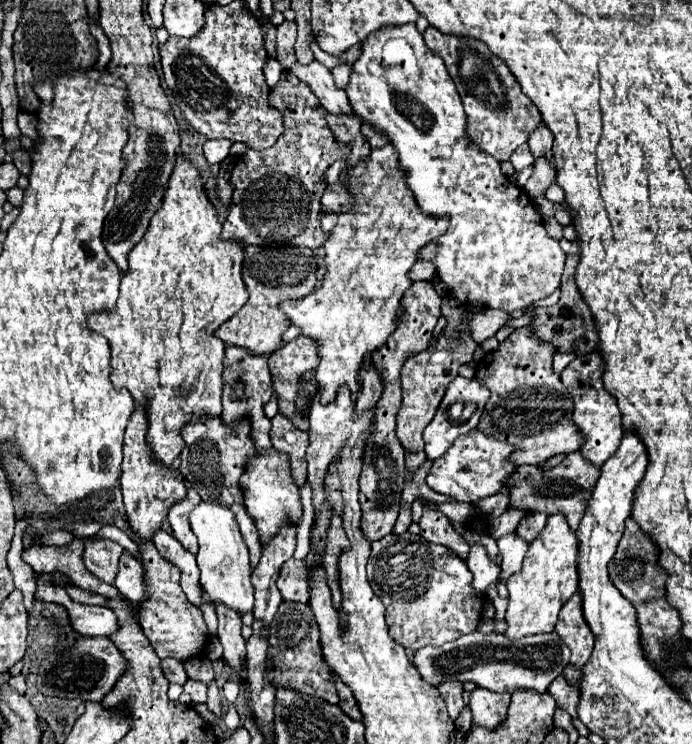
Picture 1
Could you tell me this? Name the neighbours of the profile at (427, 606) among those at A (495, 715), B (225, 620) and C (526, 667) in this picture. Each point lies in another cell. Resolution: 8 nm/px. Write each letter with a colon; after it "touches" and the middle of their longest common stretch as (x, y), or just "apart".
A: apart
B: apart
C: touches (445, 642)

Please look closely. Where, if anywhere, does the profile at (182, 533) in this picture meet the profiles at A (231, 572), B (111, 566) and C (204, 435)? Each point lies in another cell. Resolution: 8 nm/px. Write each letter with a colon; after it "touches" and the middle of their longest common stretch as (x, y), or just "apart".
A: touches (191, 528)
B: apart
C: touches (196, 492)

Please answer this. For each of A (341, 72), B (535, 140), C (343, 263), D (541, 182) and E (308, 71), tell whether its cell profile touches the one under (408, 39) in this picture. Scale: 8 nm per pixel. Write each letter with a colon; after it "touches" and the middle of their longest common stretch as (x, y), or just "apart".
A: touches (348, 77)
B: apart
C: touches (417, 201)
D: touches (526, 193)
E: touches (348, 100)

